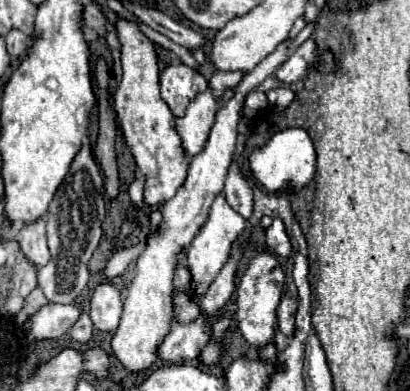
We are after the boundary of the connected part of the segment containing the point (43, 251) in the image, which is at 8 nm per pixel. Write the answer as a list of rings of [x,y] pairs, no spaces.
[[[38,220],[34,224],[24,224],[16,236],[22,254],[30,264],[42,268],[50,260],[48,244],[46,244],[46,222]]]

